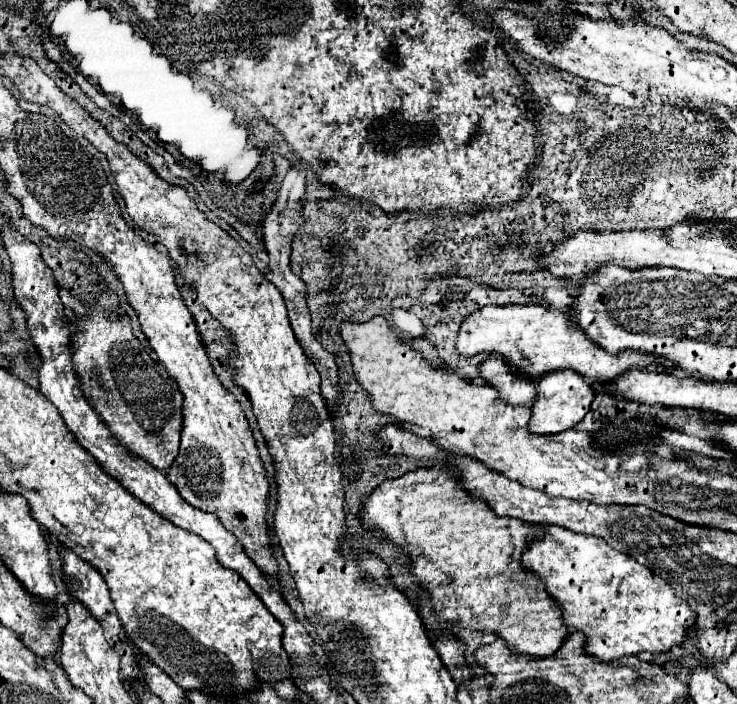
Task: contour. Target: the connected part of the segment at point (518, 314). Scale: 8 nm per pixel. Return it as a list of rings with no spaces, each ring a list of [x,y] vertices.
[[[488,305],[484,309],[476,309],[468,313],[460,325],[458,341],[456,341],[456,355],[474,357],[478,353],[492,353],[502,355],[504,361],[520,371],[526,377],[540,377],[544,373],[572,369],[582,375],[586,383],[610,381],[618,377],[624,369],[646,369],[652,371],[654,365],[658,369],[666,369],[662,359],[656,359],[646,353],[616,353],[610,355],[602,347],[594,345],[580,329],[574,329],[562,309],[548,311],[542,305]]]

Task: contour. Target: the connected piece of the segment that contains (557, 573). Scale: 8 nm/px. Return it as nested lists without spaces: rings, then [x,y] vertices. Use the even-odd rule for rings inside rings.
[[[540,525],[540,529],[544,535],[528,543],[528,549],[522,553],[520,561],[528,573],[540,577],[540,581],[546,585],[546,593],[560,605],[564,625],[570,631],[584,633],[584,649],[588,655],[594,655],[600,661],[614,661],[622,655],[636,655],[640,651],[668,651],[686,639],[686,629],[694,625],[694,611],[686,605],[686,601],[674,595],[662,577],[654,575],[636,559],[612,549],[600,537],[574,533],[558,525]]]

